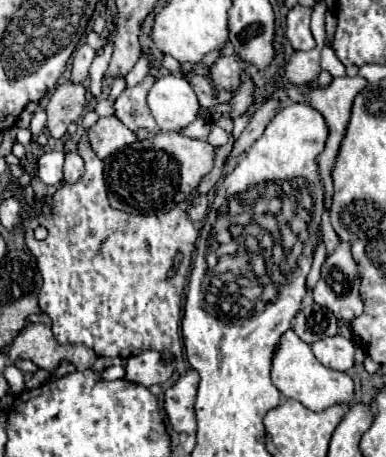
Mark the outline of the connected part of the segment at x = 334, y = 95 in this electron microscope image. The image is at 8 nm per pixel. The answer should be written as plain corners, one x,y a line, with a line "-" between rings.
343,76
343,78
335,78
327,88
309,88
307,90
307,100
309,104
319,112
323,114
325,122
327,122
327,128
329,128
329,136
327,136
327,142
325,142
325,148
323,152
319,154
319,172
321,172
321,180
323,180
323,186
325,186
325,192
327,192
327,198
325,198
325,206
329,208
331,204
331,194
333,194
333,182
331,182
331,174
329,170
333,168
333,158
337,156
337,146
341,144
341,134
345,134
345,122
349,122
349,106
353,104
353,98
367,86
367,80
361,78
361,76

